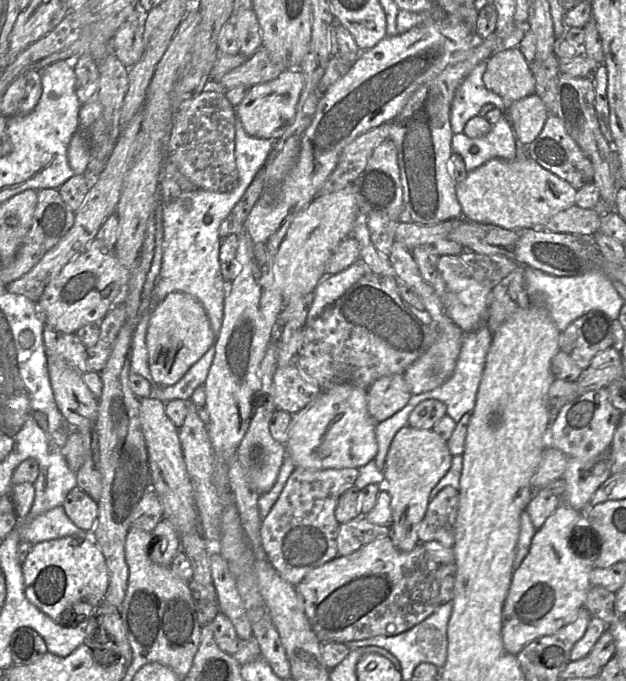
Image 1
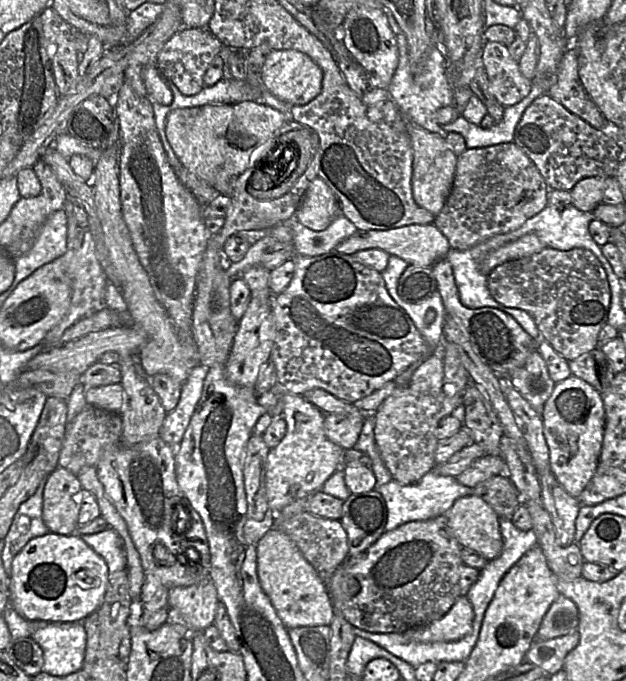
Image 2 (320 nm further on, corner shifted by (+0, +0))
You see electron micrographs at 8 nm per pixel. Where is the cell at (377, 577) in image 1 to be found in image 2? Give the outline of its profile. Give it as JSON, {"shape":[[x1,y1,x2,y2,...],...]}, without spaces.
{"shape":[[445,516,385,531,366,551,339,566,359,582,360,590,337,612,352,626,379,634,404,633,439,620,460,596,461,550]]}

